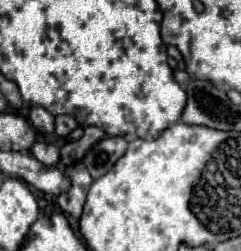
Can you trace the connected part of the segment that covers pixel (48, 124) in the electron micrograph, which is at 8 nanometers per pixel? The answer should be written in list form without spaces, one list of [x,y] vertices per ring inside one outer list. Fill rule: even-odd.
[[[42,106],[30,108],[30,122],[40,132],[54,132],[54,116]]]

